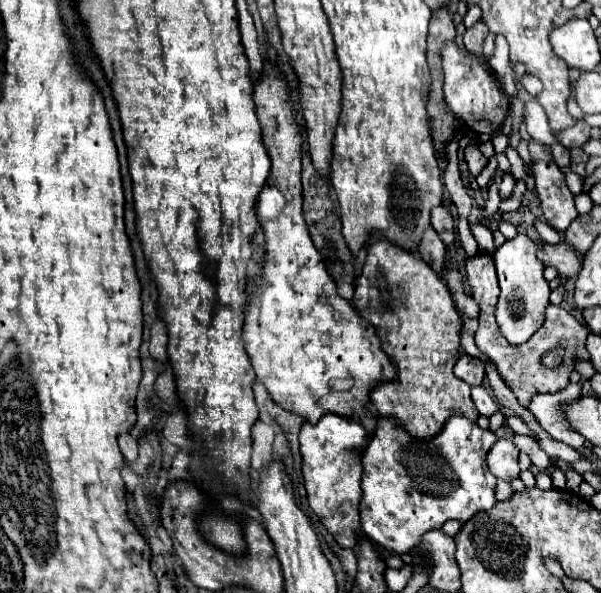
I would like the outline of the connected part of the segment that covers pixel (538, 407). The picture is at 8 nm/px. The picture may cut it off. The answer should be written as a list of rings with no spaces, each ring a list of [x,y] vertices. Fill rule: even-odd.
[[[571,382],[567,388],[563,388],[561,392],[555,394],[537,394],[531,404],[529,410],[533,412],[533,416],[537,418],[537,422],[549,432],[549,436],[557,442],[565,442],[571,448],[581,448],[585,438],[579,436],[575,430],[567,428],[567,422],[563,420],[561,412],[559,412],[559,404],[575,400],[581,396],[581,384],[579,382]]]

